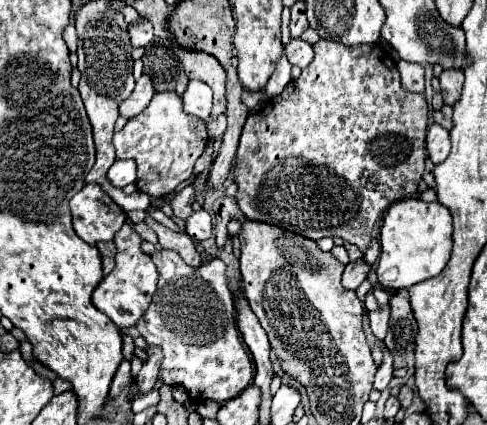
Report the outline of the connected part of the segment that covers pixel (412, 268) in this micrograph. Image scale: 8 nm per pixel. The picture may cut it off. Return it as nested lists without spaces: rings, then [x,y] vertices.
[[[403,198],[393,202],[381,226],[381,256],[377,264],[379,284],[387,290],[411,288],[413,284],[437,276],[451,254],[451,212],[439,202],[423,202],[419,198]]]

